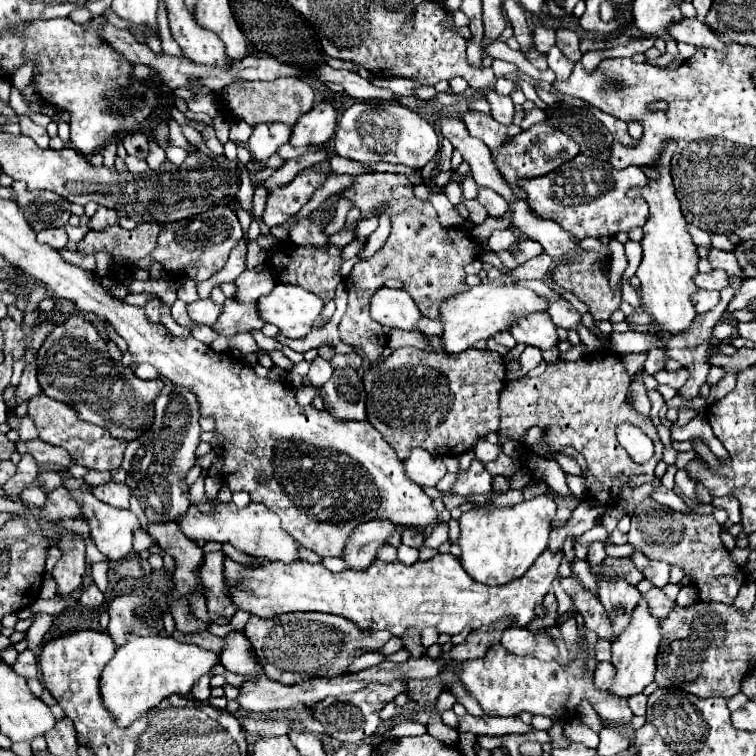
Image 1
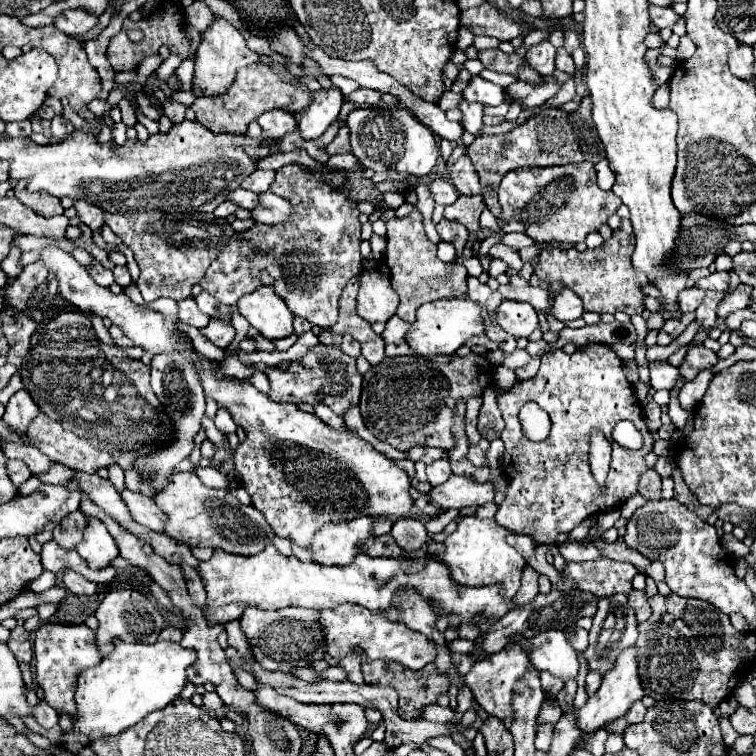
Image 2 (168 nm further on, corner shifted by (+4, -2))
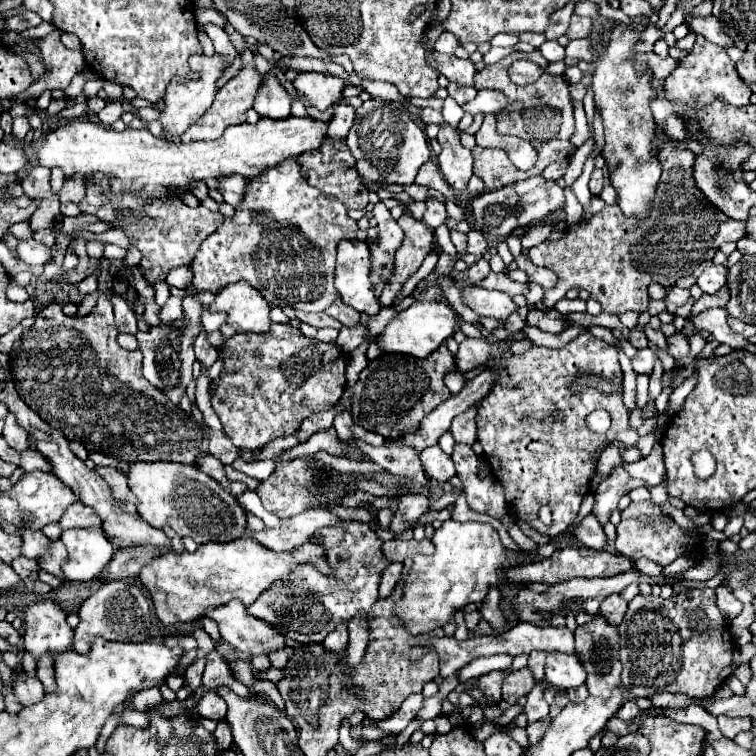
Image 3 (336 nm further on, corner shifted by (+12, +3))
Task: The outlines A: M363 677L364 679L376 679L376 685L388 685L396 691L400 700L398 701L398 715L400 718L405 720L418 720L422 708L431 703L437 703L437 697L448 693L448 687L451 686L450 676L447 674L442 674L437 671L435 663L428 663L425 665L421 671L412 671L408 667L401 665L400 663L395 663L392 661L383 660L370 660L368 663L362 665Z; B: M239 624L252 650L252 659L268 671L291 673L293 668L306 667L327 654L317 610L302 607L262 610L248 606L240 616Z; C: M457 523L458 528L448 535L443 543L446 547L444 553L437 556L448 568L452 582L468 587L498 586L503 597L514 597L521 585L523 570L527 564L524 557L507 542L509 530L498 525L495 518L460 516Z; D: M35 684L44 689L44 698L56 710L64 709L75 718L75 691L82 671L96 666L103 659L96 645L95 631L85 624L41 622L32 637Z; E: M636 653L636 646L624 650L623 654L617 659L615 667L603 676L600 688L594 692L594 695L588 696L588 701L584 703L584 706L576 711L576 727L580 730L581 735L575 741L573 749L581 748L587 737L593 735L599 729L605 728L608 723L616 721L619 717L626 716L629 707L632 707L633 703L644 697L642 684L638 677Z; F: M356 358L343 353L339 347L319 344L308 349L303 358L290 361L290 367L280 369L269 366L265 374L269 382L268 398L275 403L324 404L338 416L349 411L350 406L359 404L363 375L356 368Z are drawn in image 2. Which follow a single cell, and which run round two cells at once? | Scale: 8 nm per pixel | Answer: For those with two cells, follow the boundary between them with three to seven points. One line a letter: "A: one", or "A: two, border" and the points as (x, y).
A: one
B: one
C: one
D: one
E: one
F: one

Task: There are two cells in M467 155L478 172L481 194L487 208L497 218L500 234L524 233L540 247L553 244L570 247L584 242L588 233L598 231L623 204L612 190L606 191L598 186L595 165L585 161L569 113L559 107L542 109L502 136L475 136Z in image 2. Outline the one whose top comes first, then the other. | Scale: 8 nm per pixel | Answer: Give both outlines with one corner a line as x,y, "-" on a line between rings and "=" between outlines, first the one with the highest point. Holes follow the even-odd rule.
546,107
542,109
537,115
528,117
525,123
514,127
512,131
507,134
496,134
493,136
475,136
473,143
468,146
468,157
472,160
472,164
478,172
479,180
481,183
481,194
484,196
487,208
492,212
492,215
496,218
500,218
501,207
498,199
499,185
504,175
507,175
513,169
520,169
522,167
542,167
551,165
564,165
564,164
577,164
582,163
585,160
584,154
580,149
580,144
574,129
569,121
569,113
563,111
559,107
=
585,160
577,164
513,169
513,171
504,175
500,182
498,199
501,215
500,218
497,218
496,223
498,223
500,234
524,233
540,247
553,244
570,247
580,243
580,241
584,242
588,233
598,231
623,204
612,190
606,191
598,186
595,165

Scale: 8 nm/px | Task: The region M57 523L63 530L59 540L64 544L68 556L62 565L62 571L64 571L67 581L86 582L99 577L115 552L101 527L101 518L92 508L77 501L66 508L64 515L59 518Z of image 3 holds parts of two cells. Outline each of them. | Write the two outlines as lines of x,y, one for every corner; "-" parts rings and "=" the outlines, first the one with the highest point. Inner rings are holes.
79,501
68,506
57,523
60,524
63,531
66,529
101,527
102,525
101,518
96,515
96,512
=
102,527
66,529
59,540
68,556
62,565
67,581
86,582
99,577
115,552

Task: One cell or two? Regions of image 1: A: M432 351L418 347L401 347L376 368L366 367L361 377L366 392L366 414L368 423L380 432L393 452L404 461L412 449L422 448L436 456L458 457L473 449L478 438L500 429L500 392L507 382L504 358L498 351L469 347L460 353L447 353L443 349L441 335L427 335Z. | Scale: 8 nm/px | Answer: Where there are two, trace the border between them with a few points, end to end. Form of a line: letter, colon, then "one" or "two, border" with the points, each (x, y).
A: one

